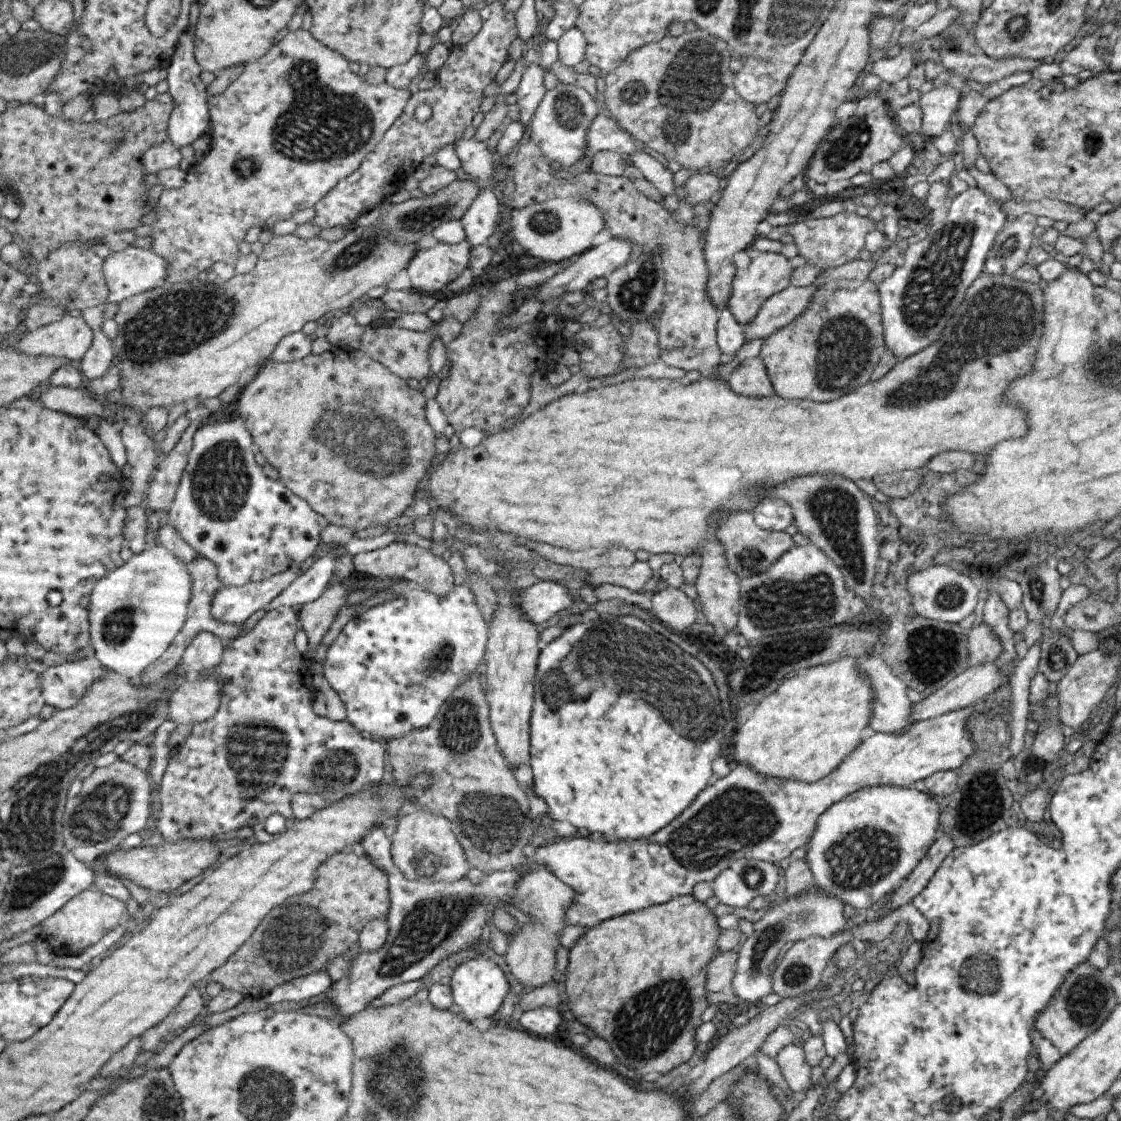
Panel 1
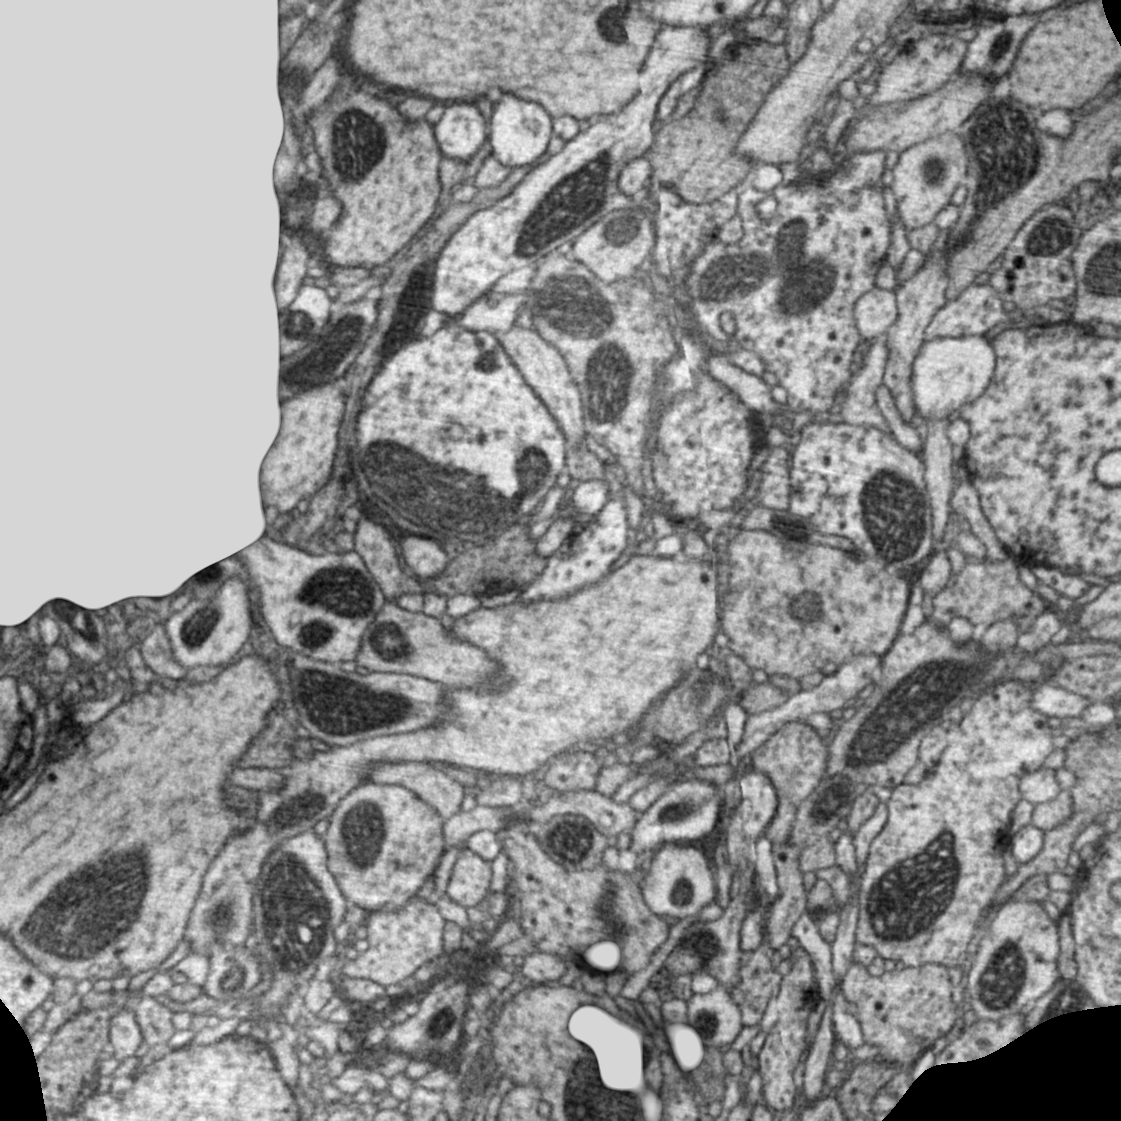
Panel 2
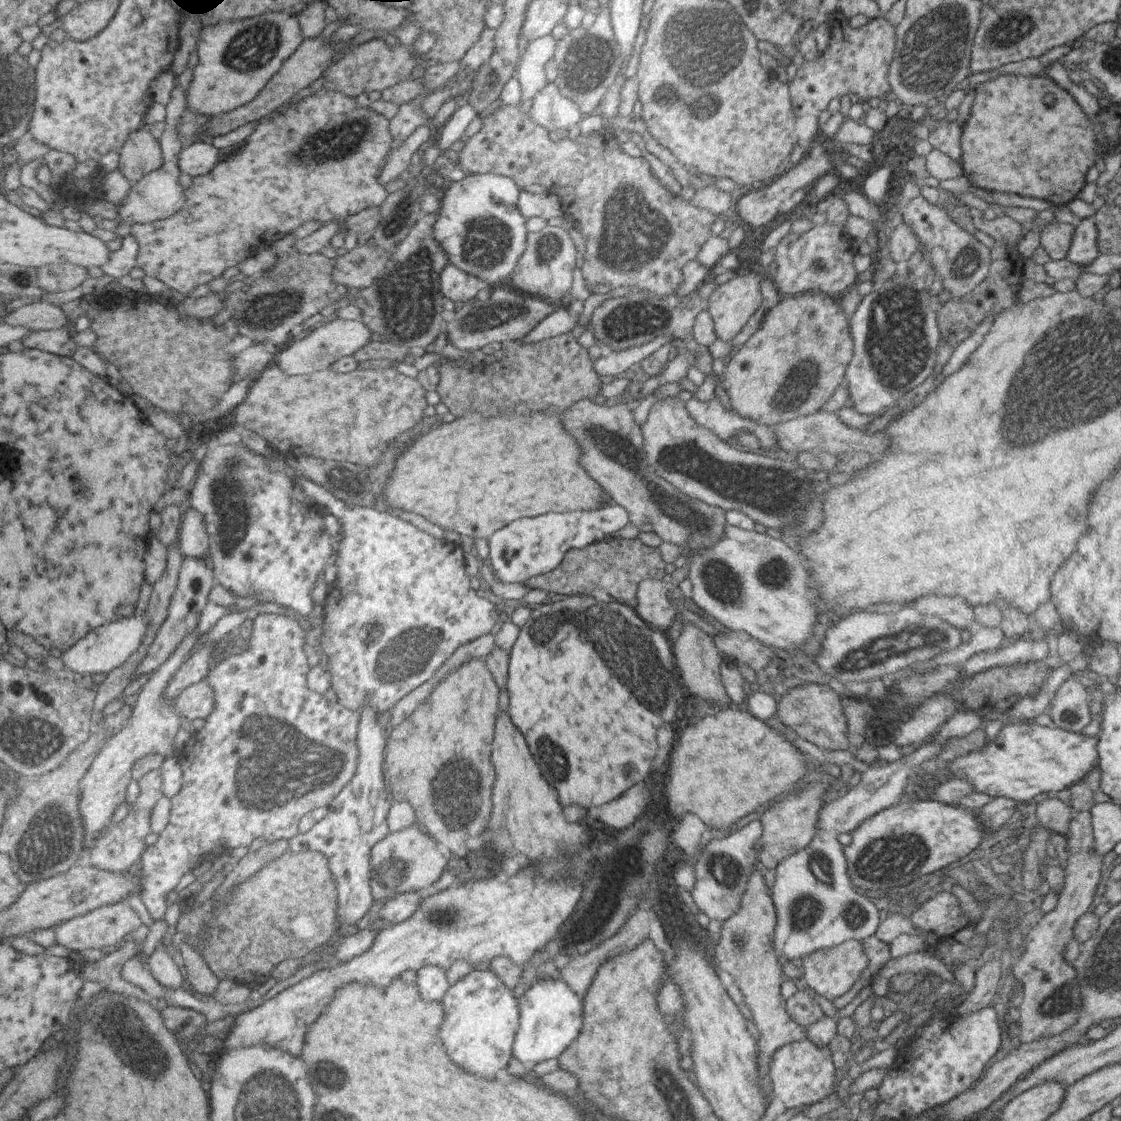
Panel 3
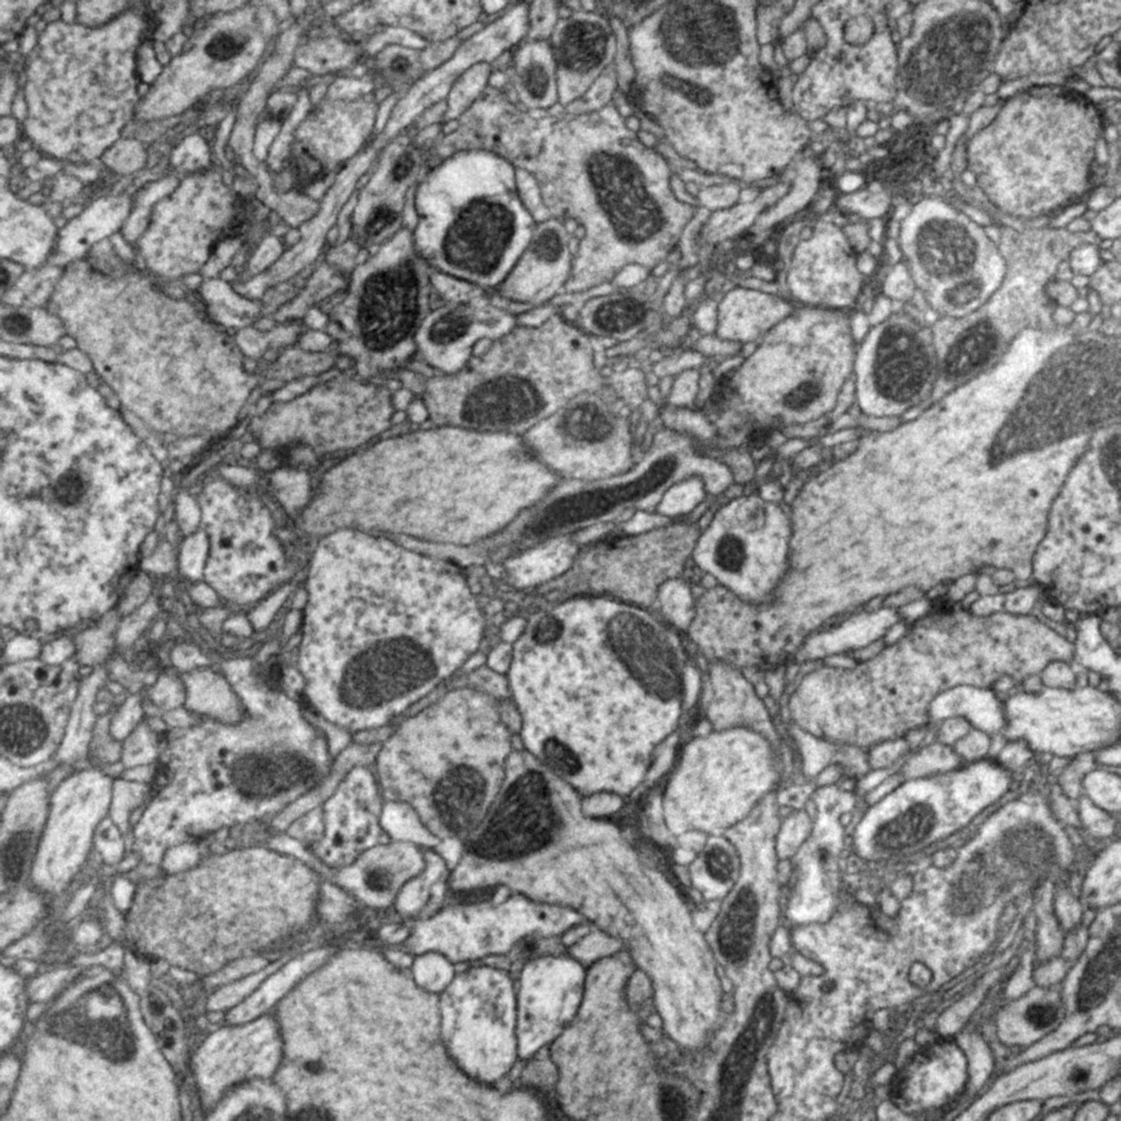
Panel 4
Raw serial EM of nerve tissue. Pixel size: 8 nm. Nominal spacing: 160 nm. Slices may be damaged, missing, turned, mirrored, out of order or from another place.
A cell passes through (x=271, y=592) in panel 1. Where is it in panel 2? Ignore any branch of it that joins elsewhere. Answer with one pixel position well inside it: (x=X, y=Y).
(x=858, y=407)

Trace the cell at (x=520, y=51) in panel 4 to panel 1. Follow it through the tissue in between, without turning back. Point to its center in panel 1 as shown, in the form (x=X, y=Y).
(x=558, y=128)

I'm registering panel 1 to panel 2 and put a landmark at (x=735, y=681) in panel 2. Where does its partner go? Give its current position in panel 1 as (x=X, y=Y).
(x=426, y=378)

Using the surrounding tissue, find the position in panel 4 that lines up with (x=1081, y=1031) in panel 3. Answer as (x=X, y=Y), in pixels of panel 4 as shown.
(x=1087, y=1032)

